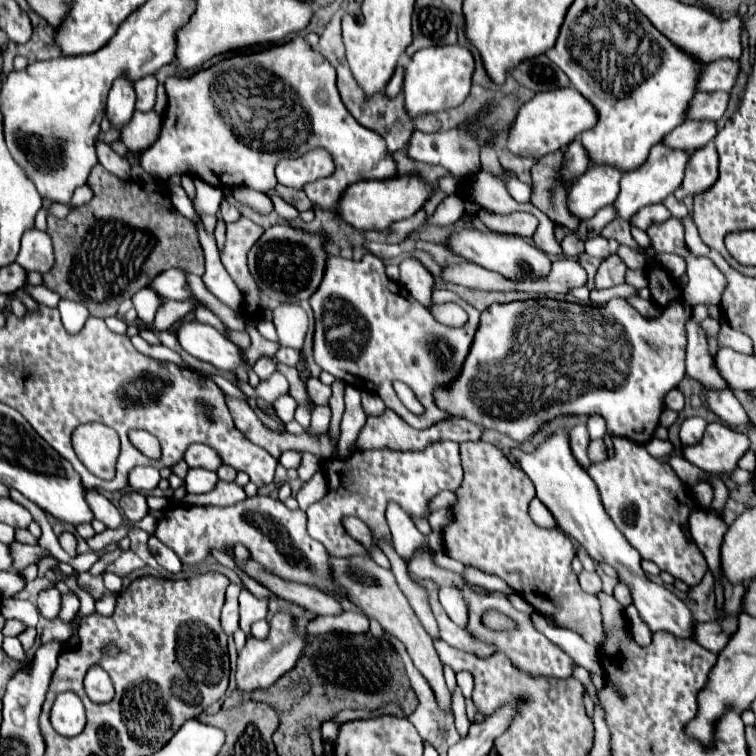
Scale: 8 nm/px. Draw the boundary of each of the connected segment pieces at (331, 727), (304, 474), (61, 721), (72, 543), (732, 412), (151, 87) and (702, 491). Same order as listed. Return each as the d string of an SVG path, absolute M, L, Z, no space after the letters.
M331 720L331 722L325 722L323 724L323 728L321 728L321 732L323 732L323 738L329 742L329 744L335 744L337 742L337 732L339 732L339 722L335 722L335 720Z
M302 451L302 461L297 469L298 476L304 481L309 481L321 469L322 459L306 451Z
M63 692L51 710L51 724L63 736L77 736L85 728L85 708L77 694Z
M64 532L59 536L59 542L62 546L62 548L71 556L76 557L77 551L76 551L76 545L77 540L73 533L70 532Z
M707 390L711 410L729 426L751 426L743 406L731 390Z
M143 76L141 80L135 82L135 92L137 92L137 110L153 110L155 106L155 88L157 80L155 76Z
M707 482L695 484L695 486L691 488L691 494L693 494L693 498L697 500L697 506L703 508L703 510L707 510L707 508L711 506L711 502L713 502L713 488L711 488Z

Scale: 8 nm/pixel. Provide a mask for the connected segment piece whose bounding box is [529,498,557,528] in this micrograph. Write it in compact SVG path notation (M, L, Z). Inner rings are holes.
M535 498L533 502L531 502L531 506L529 506L529 516L531 516L531 520L537 524L537 526L543 526L543 528L555 528L557 524L555 524L555 520L553 520L553 516L551 516L551 512Z

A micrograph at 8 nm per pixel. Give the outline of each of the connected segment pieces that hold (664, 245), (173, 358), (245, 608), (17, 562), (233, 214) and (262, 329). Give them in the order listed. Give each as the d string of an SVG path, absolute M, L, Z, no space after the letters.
M669 218L661 224L651 224L647 228L647 234L651 238L651 250L647 250L649 256L663 252L671 252L677 256L691 256L689 250L685 248L684 227L677 218Z
M133 336L131 342L133 342L133 346L135 346L141 354L145 354L145 356L149 356L149 358L153 358L153 360L171 362L171 364L175 364L175 366L179 366L179 368L189 368L189 366L181 360L181 356L179 356L177 352L169 350L169 348L163 346L163 344L149 344L149 342L145 342L141 336Z
M247 588L241 590L241 596L239 596L239 606L241 606L241 630L251 636L249 628L253 622L257 620L263 620L267 616L267 610L269 610L269 600L267 598L257 598L255 594L251 594Z
M13 542L11 544L11 556L13 556L13 568L11 570L23 570L31 564L39 564L41 558L49 556L49 552L45 548L41 548L39 544L29 546L29 544L21 544L21 542Z
M223 202L223 204L221 204L221 218L223 218L225 222L235 222L235 220L241 218L241 212L237 210L237 206L233 206L233 204L229 204L229 202Z
M260 320L257 326L257 329L259 333L266 339L273 341L273 342L278 341L278 335L277 335L275 326L271 321Z

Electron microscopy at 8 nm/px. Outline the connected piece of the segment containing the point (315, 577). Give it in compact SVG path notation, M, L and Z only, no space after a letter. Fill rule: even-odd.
M271 496L247 498L233 508L167 508L167 518L159 520L155 536L165 546L169 546L183 564L201 562L205 556L209 556L211 548L225 550L227 546L243 542L249 548L251 558L263 564L269 572L325 592L333 588L329 554L317 540L307 534L305 512L289 510L281 500L273 500Z

